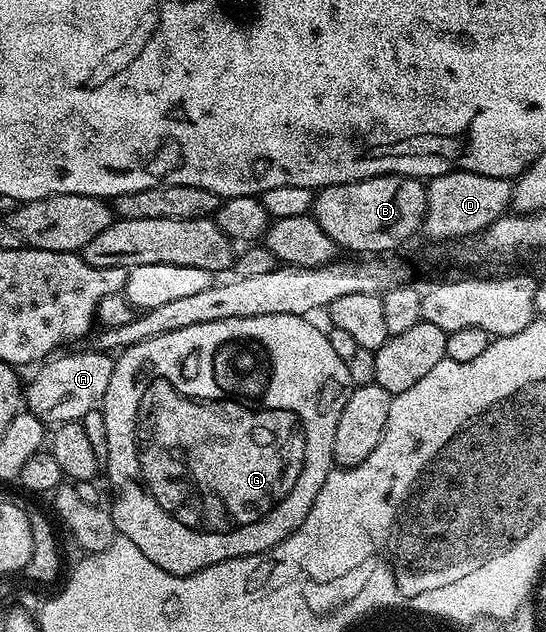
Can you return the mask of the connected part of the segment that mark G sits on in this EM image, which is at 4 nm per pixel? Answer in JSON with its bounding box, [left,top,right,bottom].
[102,314,354,574]

